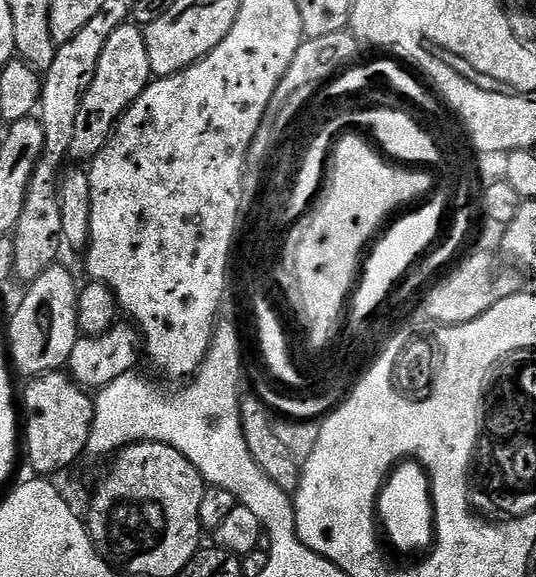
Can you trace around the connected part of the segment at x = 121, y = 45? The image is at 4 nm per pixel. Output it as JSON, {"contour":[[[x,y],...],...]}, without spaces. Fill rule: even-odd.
{"contour":[[[133,22],[124,23],[112,30],[112,34],[108,34],[108,42],[104,42],[100,60],[96,62],[96,74],[82,96],[69,155],[78,159],[75,160],[78,162],[89,161],[95,156],[105,146],[116,121],[130,108],[130,103],[146,89],[151,79],[145,31]]]}

